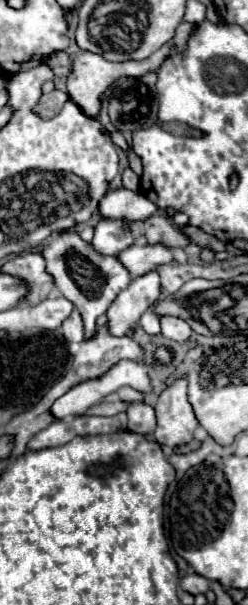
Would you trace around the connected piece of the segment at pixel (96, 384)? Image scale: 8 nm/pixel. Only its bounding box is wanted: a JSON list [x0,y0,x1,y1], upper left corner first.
[51,359,153,419]

